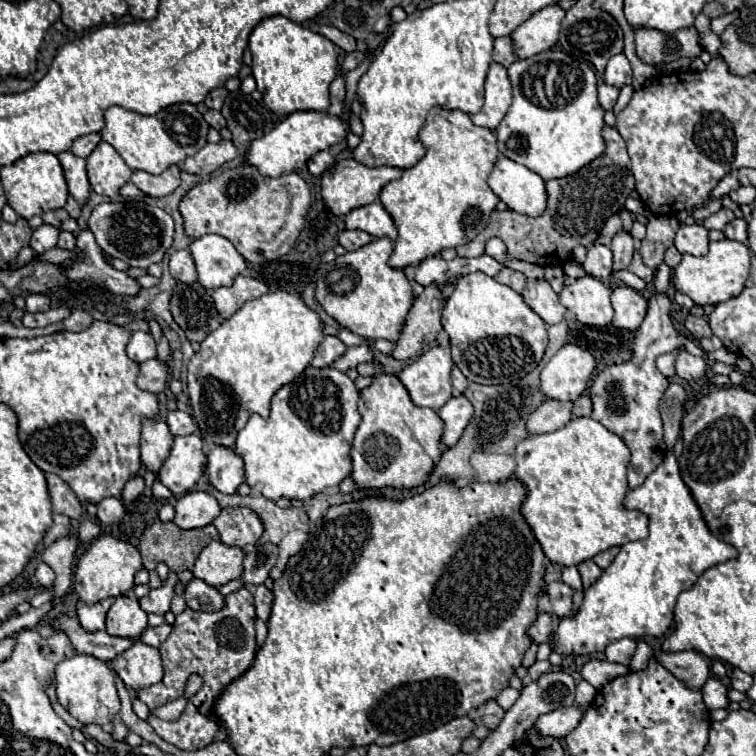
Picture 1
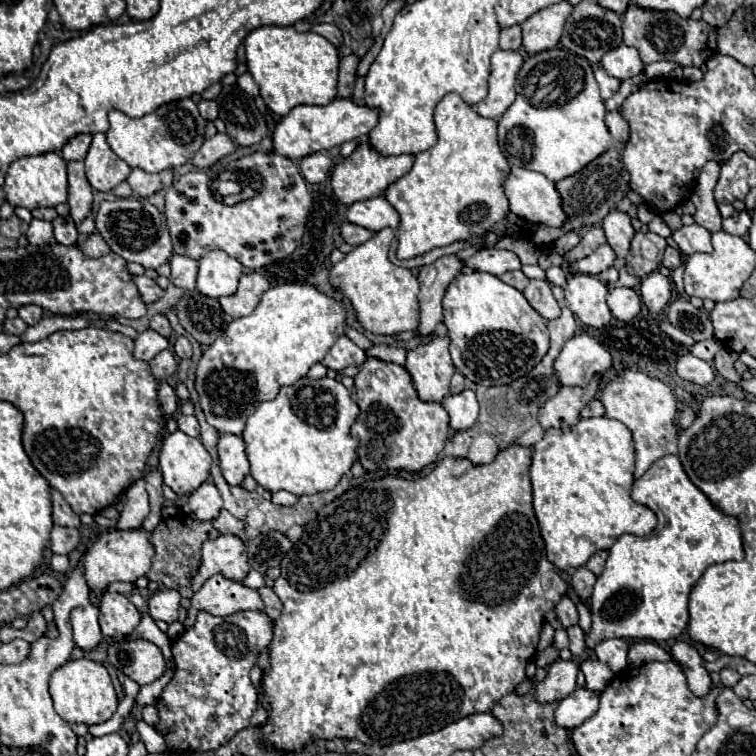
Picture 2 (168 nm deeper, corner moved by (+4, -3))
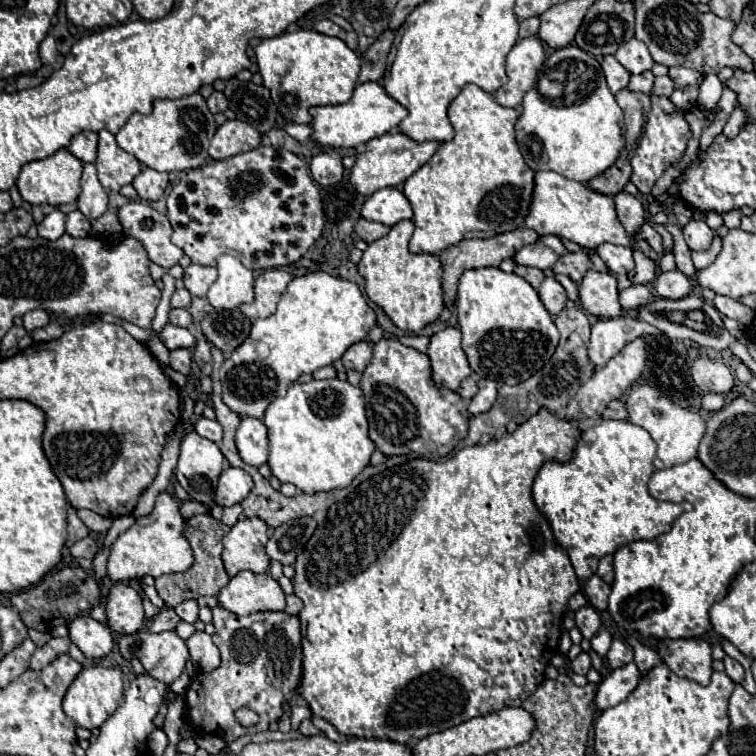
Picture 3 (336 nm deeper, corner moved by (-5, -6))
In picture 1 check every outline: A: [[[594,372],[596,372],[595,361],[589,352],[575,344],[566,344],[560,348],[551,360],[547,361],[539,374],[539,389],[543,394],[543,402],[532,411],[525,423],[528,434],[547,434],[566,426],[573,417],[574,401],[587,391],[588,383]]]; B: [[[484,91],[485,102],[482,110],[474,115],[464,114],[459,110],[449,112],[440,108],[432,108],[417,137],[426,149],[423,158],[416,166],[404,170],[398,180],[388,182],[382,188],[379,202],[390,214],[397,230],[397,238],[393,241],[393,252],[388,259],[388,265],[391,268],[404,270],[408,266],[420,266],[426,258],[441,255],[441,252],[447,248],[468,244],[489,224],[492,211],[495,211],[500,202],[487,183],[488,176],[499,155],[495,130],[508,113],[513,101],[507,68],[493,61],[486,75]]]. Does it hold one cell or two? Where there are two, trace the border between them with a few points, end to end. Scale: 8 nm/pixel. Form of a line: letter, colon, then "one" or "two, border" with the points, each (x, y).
A: two, border (543, 399), (570, 401), (572, 403)
B: two, border (471, 115), (470, 119), (473, 123), (494, 131)

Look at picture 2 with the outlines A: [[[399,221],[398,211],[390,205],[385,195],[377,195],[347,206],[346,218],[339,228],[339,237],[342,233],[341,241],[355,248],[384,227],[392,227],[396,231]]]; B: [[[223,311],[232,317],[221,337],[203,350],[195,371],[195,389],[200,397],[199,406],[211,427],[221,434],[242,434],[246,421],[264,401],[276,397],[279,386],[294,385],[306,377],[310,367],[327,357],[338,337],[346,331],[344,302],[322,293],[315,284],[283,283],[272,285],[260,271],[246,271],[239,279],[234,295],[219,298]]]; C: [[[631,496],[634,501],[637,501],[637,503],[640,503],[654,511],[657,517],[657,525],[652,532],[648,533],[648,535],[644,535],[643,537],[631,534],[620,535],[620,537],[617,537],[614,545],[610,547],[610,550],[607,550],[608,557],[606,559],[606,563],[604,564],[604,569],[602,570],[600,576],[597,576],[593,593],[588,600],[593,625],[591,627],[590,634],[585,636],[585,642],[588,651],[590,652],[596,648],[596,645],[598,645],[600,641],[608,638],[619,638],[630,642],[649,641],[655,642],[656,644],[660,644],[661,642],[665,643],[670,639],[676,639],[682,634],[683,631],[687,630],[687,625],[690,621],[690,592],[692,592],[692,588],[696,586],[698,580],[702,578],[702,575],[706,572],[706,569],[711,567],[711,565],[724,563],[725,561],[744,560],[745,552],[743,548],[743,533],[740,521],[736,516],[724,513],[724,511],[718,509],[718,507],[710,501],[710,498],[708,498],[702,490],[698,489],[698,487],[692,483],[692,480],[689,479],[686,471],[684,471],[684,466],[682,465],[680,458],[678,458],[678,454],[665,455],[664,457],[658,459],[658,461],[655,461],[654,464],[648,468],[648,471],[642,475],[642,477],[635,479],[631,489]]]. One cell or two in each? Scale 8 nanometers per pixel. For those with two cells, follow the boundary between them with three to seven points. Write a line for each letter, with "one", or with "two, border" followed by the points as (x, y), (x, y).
A: two, border (345, 220), (347, 219), (350, 222), (369, 228), (374, 233)
B: two, border (272, 285), (261, 295), (259, 302), (250, 314), (233, 318)
C: one

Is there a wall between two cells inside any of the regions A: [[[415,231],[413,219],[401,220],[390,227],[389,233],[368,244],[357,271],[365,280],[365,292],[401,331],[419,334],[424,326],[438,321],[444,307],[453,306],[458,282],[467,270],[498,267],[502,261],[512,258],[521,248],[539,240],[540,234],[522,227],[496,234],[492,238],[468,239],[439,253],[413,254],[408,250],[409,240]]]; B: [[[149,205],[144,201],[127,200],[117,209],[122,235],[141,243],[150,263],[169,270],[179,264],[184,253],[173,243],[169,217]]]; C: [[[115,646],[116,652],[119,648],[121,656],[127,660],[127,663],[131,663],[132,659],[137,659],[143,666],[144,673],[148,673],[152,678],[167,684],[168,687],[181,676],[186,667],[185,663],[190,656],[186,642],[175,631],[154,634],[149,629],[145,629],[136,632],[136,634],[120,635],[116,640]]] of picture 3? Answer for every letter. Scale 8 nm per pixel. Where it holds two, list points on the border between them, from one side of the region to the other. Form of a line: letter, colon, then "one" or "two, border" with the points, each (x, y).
A: two, border (438, 255), (437, 259), (441, 266), (441, 297), (444, 306)
B: one
C: one

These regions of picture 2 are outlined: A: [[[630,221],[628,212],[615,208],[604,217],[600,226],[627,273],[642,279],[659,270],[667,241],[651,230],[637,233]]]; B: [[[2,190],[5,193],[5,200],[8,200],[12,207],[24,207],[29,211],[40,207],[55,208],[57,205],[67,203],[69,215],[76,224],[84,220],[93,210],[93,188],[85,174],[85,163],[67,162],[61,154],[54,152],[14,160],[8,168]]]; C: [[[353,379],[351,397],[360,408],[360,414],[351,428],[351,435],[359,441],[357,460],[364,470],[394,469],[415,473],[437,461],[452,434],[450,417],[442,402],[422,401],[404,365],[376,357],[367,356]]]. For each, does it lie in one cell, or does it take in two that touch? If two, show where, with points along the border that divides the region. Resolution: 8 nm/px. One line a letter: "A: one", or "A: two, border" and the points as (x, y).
A: two, border (636, 233), (630, 241), (623, 262)
B: two, border (67, 162), (67, 182), (67, 202)
C: one

